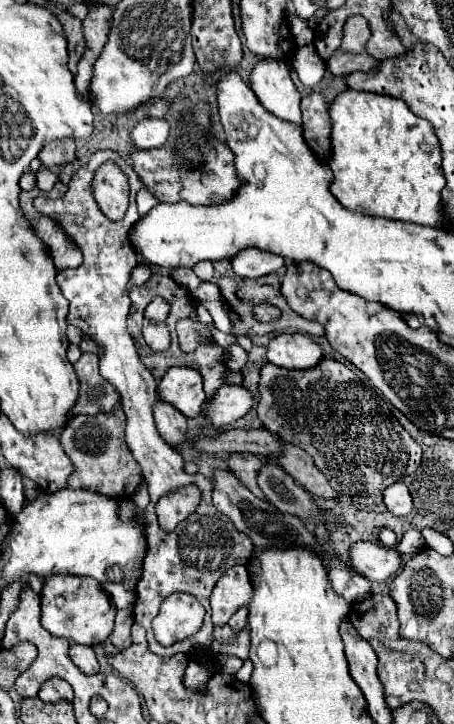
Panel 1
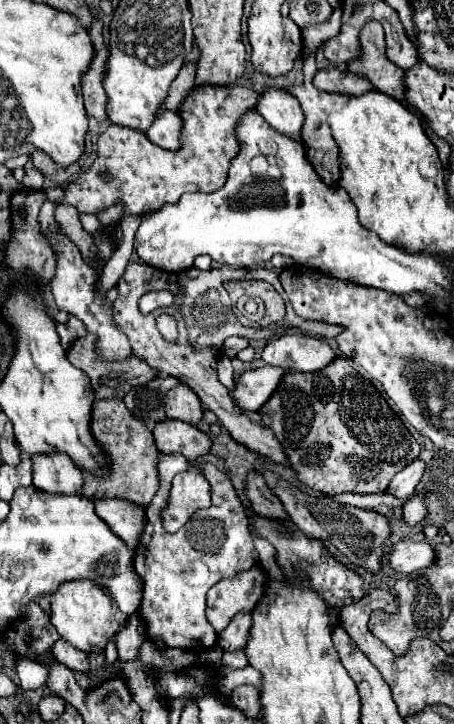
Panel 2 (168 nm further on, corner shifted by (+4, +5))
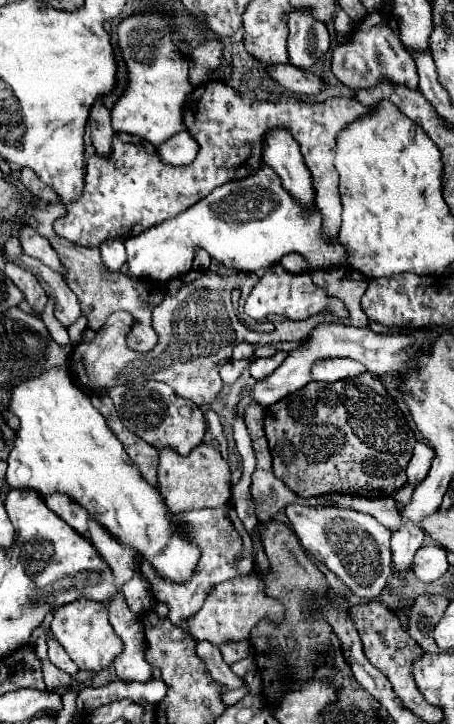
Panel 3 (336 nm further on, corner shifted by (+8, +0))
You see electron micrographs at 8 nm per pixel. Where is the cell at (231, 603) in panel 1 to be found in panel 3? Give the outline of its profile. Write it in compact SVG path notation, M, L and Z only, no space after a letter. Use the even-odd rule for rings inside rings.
M250 573L246 577L240 577L240 579L230 579L226 583L220 583L216 585L204 607L198 611L196 617L192 617L188 621L190 625L190 633L196 641L210 641L214 645L222 645L226 641L240 641L240 639L248 639L250 637L250 631L256 627L256 623L262 619L262 617L270 617L272 621L280 621L284 615L284 609L278 601L270 599L266 593L264 593L264 579L260 573Z

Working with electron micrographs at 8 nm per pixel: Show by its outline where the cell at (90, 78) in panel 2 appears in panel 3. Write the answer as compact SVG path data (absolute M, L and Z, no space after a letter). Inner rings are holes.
M102 99L92 107L90 111L90 137L96 147L98 155L108 155L110 153L110 139L114 135L114 129L110 125L110 111L104 107Z

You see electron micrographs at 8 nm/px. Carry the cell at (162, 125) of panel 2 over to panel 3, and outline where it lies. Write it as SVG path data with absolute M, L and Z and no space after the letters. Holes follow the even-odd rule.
M180 131L178 135L172 135L164 143L158 145L158 155L168 165L188 165L194 161L198 153L198 143L190 137L188 131Z

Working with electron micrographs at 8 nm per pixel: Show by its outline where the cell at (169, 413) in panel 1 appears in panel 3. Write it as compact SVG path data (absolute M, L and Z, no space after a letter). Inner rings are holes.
M200 443L190 451L190 455L178 455L174 449L160 451L160 467L158 467L158 491L172 513L204 509L204 507L220 507L230 501L230 469L228 461L222 459L220 451L208 443Z

